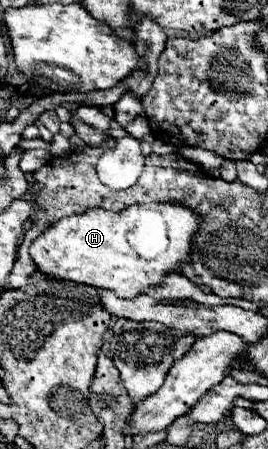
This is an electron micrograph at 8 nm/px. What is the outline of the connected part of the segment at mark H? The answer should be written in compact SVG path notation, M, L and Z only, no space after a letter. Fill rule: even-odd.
M174 202L134 204L122 212L90 208L84 214L60 218L58 222L50 224L36 240L32 240L28 252L36 268L48 278L72 280L94 288L106 288L116 292L116 296L132 298L132 296L140 296L144 288L158 286L164 276L168 276L178 268L180 262L188 260L192 238L194 232L198 230L198 224L200 224L198 214Z

